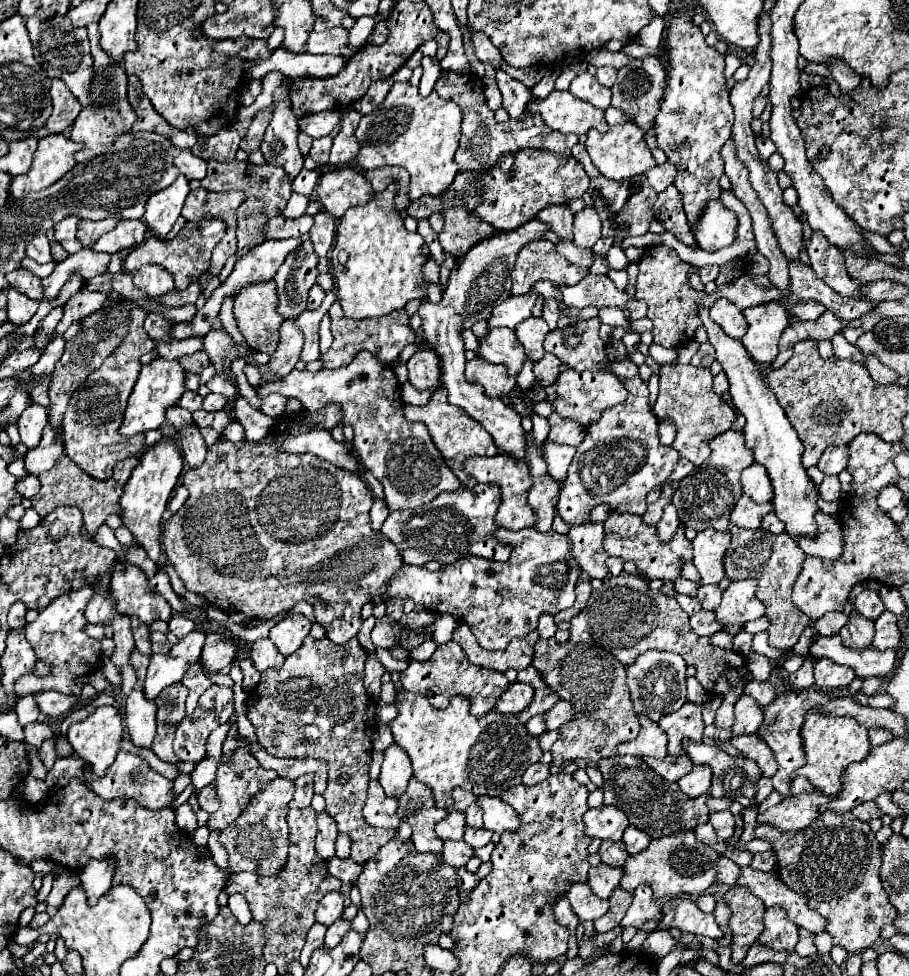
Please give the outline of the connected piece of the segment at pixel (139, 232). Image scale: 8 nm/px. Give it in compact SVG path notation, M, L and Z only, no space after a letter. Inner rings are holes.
M121 219L113 231L101 235L101 239L93 243L93 249L103 253L117 253L135 245L141 245L145 241L145 231L147 231L147 225L141 219L135 219L135 221Z

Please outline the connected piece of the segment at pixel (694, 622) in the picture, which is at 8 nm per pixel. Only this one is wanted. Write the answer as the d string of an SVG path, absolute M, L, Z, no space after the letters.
M699 611L691 617L691 629L697 635L713 635L715 631L721 629L721 625L715 621L713 611Z

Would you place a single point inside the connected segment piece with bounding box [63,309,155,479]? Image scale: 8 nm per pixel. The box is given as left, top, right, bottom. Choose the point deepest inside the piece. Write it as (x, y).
(91, 426)

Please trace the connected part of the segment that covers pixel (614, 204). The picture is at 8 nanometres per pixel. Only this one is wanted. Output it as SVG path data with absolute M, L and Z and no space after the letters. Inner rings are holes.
M577 143L573 149L571 149L573 157L583 165L583 169L587 171L589 179L591 179L591 185L589 185L589 193L595 201L595 209L601 217L601 223L603 223L603 237L637 237L637 235L645 235L647 229L649 229L649 223L653 221L653 203L657 199L657 193L649 187L645 175L637 175L633 179L623 179L623 181L611 181L611 179L605 179L597 167L593 165L593 161L589 159L587 151L585 151L585 145L583 143Z

